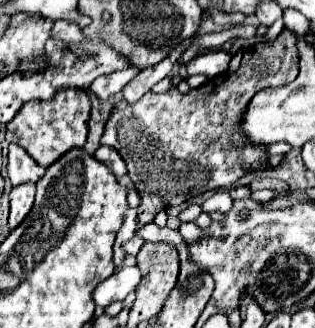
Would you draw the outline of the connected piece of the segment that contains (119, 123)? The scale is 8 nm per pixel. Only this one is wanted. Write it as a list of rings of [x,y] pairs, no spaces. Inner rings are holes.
[[[281,33],[273,43],[245,47],[241,67],[233,75],[223,75],[225,81],[209,79],[185,95],[177,87],[161,95],[149,91],[135,105],[121,101],[105,125],[101,145],[115,147],[127,163],[129,177],[141,195],[139,227],[151,223],[167,207],[157,195],[181,197],[181,203],[185,203],[205,191],[229,187],[249,171],[269,169],[265,147],[249,143],[237,129],[237,123],[257,91],[287,85],[297,77],[297,71],[297,35]]]

